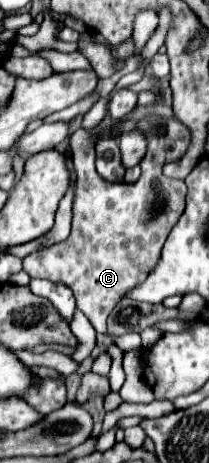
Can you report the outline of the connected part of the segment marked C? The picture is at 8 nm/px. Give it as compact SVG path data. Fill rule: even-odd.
M146 115L136 129L148 137L148 151L140 161L142 175L136 183L108 183L98 177L95 168L95 141L90 133L78 129L70 137L74 169L78 175L72 233L66 241L42 247L24 257L24 271L32 279L48 279L72 289L78 309L90 319L96 333L106 335L106 319L120 297L142 283L160 259L164 241L186 205L184 183L166 179L162 165L178 159L188 143L190 131L176 117Z

